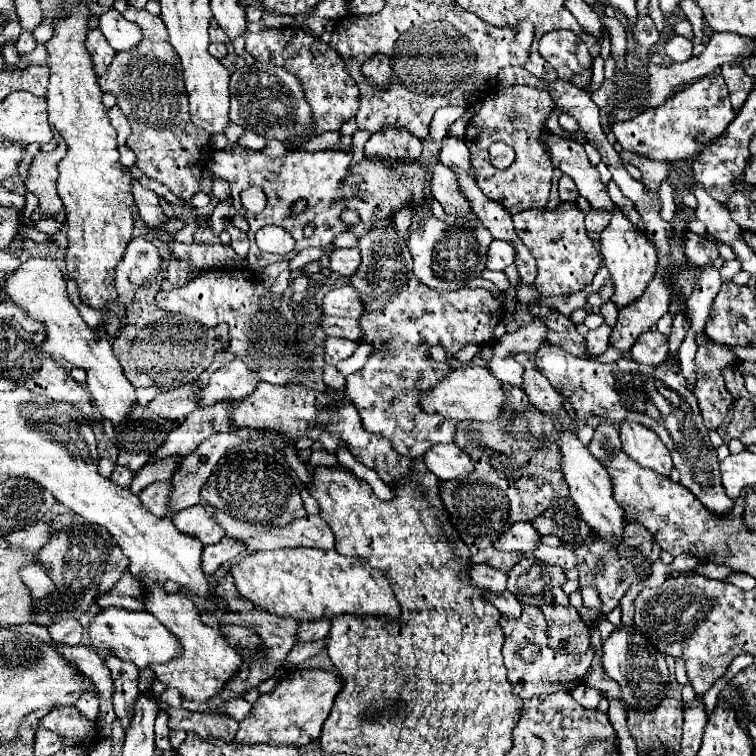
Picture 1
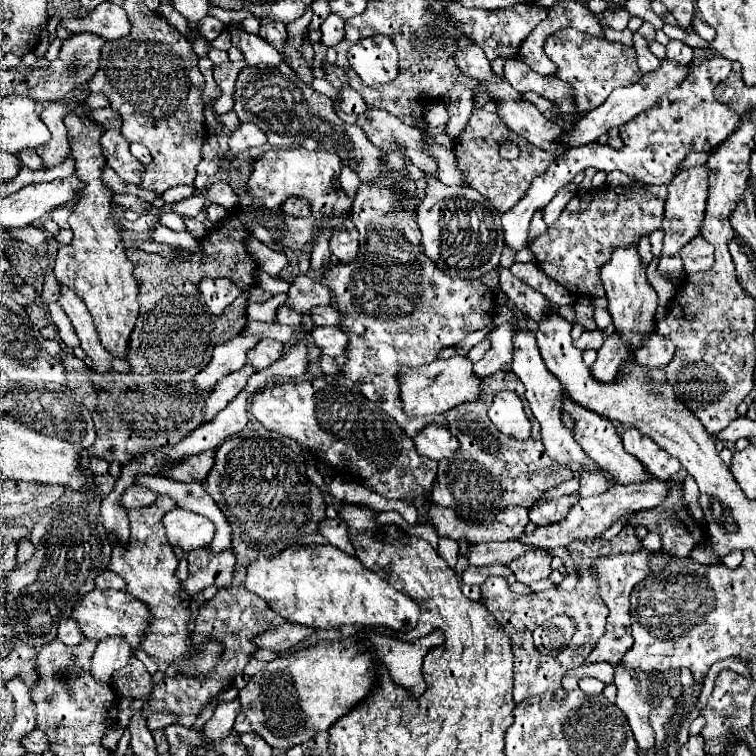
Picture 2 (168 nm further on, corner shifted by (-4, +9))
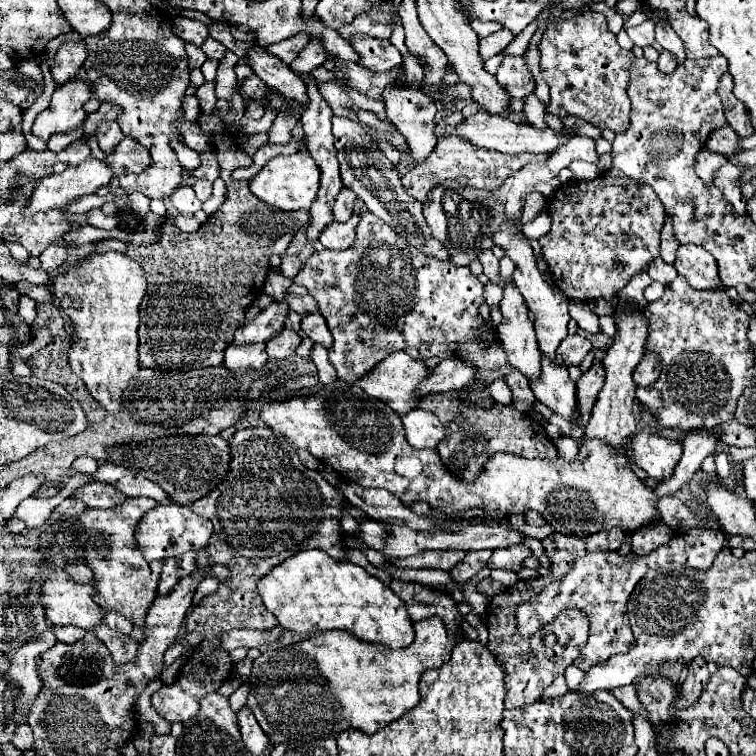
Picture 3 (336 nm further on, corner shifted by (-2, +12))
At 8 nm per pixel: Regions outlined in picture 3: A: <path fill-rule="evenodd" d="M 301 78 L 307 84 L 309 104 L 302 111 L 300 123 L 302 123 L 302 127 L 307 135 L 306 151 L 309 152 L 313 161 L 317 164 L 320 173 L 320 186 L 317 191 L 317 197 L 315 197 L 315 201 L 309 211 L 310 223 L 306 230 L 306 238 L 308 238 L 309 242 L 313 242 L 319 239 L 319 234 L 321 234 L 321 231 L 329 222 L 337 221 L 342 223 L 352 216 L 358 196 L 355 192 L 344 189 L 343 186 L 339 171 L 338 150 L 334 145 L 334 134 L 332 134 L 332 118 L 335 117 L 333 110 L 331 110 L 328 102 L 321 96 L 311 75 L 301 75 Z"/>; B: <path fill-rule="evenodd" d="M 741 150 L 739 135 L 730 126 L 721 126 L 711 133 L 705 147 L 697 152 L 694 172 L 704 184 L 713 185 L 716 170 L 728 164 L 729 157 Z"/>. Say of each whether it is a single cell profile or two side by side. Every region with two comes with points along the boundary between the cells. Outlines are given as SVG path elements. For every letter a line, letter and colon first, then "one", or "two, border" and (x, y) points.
A: two, border (343, 189), (337, 194), (331, 210), (334, 220)
B: two, border (705, 147), (716, 150), (728, 158)

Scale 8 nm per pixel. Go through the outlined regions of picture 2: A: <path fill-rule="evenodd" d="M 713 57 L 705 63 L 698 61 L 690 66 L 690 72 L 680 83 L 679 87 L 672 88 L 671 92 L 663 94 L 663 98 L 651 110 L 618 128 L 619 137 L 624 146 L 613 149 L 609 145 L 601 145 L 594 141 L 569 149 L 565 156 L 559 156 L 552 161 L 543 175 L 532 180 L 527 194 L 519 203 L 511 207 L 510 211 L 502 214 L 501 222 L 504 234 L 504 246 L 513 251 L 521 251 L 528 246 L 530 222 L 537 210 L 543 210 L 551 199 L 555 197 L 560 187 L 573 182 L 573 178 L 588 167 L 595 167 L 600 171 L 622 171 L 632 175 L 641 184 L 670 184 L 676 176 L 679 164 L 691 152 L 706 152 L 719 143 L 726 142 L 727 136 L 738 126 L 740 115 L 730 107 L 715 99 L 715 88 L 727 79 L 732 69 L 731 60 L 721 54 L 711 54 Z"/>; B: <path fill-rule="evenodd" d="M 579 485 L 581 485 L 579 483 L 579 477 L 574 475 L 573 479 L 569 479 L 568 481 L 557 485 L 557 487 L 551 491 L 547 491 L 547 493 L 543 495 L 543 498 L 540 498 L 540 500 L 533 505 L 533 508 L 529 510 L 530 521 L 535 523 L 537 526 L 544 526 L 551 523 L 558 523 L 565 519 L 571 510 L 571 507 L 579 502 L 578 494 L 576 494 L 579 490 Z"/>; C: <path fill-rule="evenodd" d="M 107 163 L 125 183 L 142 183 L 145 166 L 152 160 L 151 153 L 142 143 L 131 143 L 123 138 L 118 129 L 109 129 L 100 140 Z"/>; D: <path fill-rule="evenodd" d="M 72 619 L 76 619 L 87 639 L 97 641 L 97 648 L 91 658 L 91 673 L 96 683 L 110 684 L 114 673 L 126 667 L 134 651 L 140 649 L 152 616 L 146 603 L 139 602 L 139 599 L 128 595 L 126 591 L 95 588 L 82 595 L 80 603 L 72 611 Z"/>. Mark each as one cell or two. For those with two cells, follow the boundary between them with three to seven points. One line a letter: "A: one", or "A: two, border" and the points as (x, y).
A: one
B: two, border (575, 493), (546, 500), (542, 498)
C: two, border (130, 144), (130, 152), (144, 166)
D: two, border (97, 642), (109, 636), (120, 636), (134, 650)

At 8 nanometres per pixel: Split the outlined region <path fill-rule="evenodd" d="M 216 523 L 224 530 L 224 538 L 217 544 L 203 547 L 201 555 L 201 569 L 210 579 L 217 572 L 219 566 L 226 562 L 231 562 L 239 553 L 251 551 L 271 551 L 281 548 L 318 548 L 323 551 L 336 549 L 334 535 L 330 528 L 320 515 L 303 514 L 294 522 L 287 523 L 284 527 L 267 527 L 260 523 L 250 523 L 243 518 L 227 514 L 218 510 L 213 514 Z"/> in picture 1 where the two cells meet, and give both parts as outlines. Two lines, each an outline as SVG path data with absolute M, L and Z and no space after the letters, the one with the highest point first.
M218 510L213 514L216 523L224 530L224 537L243 543L251 551L271 551L281 548L318 548L323 551L336 549L334 535L320 515L303 514L294 522L287 523L284 527L267 527L260 523L250 523L243 518L227 514Z
M224 537L217 544L203 547L201 555L201 569L210 579L217 572L219 566L231 562L239 553L248 550L243 543Z

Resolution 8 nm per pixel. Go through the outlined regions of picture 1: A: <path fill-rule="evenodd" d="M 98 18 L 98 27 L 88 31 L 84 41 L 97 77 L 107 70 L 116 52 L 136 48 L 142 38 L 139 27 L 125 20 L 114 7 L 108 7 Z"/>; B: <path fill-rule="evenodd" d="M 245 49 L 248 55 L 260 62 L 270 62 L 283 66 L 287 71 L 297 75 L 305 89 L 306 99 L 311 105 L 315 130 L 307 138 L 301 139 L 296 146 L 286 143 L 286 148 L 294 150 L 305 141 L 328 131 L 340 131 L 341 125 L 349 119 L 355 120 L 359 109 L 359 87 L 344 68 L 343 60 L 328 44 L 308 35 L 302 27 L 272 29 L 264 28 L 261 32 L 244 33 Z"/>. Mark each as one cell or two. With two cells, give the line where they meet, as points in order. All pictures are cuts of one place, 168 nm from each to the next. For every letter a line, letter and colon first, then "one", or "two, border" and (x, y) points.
A: two, border (98, 27), (106, 42), (116, 51)
B: one

